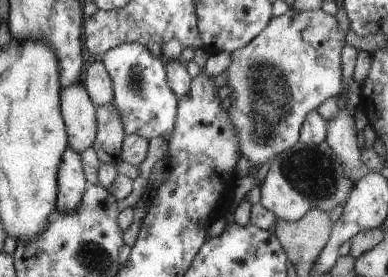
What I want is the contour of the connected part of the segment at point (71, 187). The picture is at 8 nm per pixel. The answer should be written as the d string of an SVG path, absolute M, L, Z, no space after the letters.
M72 148L66 151L58 175L57 209L62 213L73 212L88 189L88 178L85 176L81 154Z

